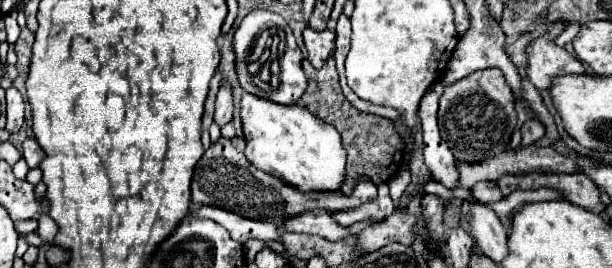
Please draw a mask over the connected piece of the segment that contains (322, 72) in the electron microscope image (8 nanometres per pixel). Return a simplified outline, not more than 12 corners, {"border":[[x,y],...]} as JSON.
{"border":[[333,59],[303,63],[299,105],[337,125],[347,151],[341,191],[365,173],[399,173],[405,141],[387,117],[345,99]]}

